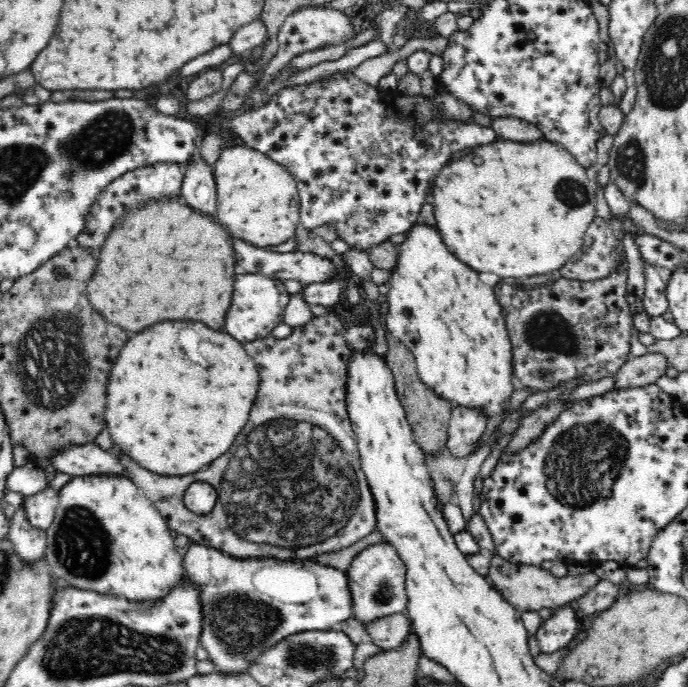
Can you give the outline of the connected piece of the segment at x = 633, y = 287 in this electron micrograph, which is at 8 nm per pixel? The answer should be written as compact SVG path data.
M626 234L621 244L626 256L626 303L628 303L630 315L634 316L644 310L643 296L646 284L644 258L633 234Z

